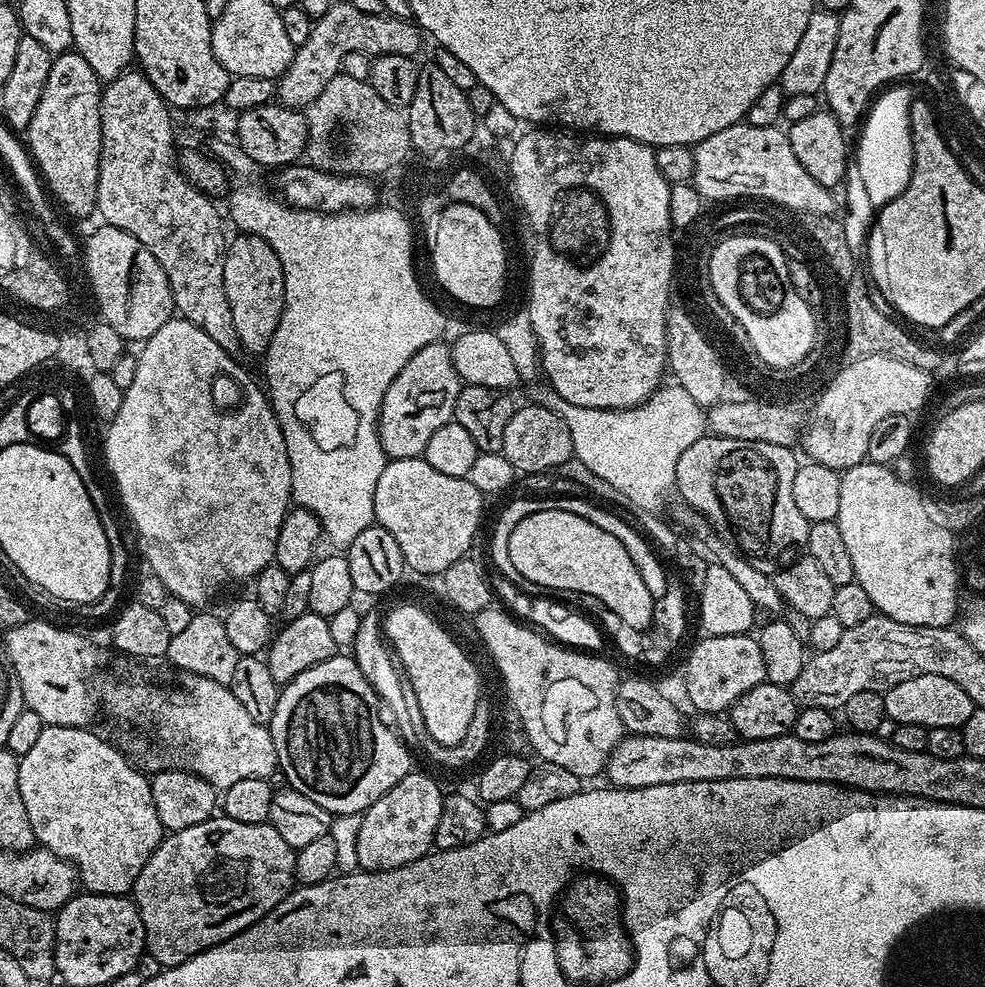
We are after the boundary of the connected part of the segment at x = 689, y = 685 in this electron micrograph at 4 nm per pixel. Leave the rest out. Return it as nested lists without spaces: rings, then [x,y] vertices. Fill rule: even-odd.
[[[705,635],[692,648],[688,661],[682,667],[687,693],[697,713],[727,713],[746,690],[754,690],[754,686],[765,683],[764,663],[760,641],[755,635],[743,636],[710,636]]]

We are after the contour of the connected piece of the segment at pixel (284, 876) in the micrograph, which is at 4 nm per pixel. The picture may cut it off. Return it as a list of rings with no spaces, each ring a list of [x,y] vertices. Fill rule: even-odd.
[[[217,814],[198,826],[167,833],[142,866],[130,893],[142,918],[147,955],[158,958],[164,968],[173,968],[202,950],[223,944],[274,910],[293,891],[295,880],[295,851],[269,823],[234,822],[234,818]]]

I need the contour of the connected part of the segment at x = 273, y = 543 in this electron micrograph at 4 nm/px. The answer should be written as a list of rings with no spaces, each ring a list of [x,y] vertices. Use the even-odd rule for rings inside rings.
[[[173,318],[166,322],[166,326],[154,330],[149,340],[143,341],[141,352],[136,356],[134,382],[124,391],[122,404],[118,414],[106,424],[108,433],[104,436],[104,460],[116,479],[116,488],[120,491],[120,500],[144,543],[144,556],[148,559],[150,572],[157,575],[165,584],[170,596],[182,598],[182,602],[193,606],[204,606],[207,600],[212,600],[216,592],[223,590],[227,584],[240,584],[243,580],[255,581],[257,574],[266,565],[273,563],[278,546],[278,530],[282,530],[282,522],[286,518],[292,498],[292,471],[290,458],[286,454],[284,431],[276,421],[271,403],[265,389],[252,381],[252,376],[236,361],[233,353],[222,350],[214,338],[209,338],[198,326],[183,318]]]

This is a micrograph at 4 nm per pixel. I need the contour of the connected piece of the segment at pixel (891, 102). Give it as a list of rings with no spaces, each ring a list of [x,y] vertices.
[[[896,84],[887,87],[869,107],[863,121],[854,163],[860,168],[870,202],[875,206],[889,204],[909,184],[913,166],[913,144],[910,134],[909,112],[914,94]]]

